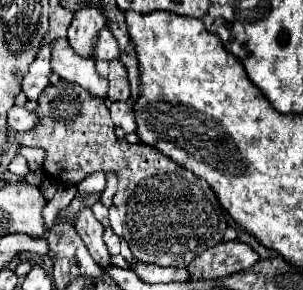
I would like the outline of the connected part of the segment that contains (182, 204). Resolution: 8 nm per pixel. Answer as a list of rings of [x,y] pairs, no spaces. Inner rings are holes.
[[[60,81],[44,89],[38,103],[36,115],[40,123],[26,133],[16,133],[18,143],[46,151],[44,171],[56,183],[78,185],[94,171],[114,171],[120,181],[114,205],[126,225],[124,239],[138,261],[186,267],[198,253],[222,241],[228,225],[210,185],[150,145],[120,141],[114,135],[114,123],[104,99],[92,97],[80,85]]]

